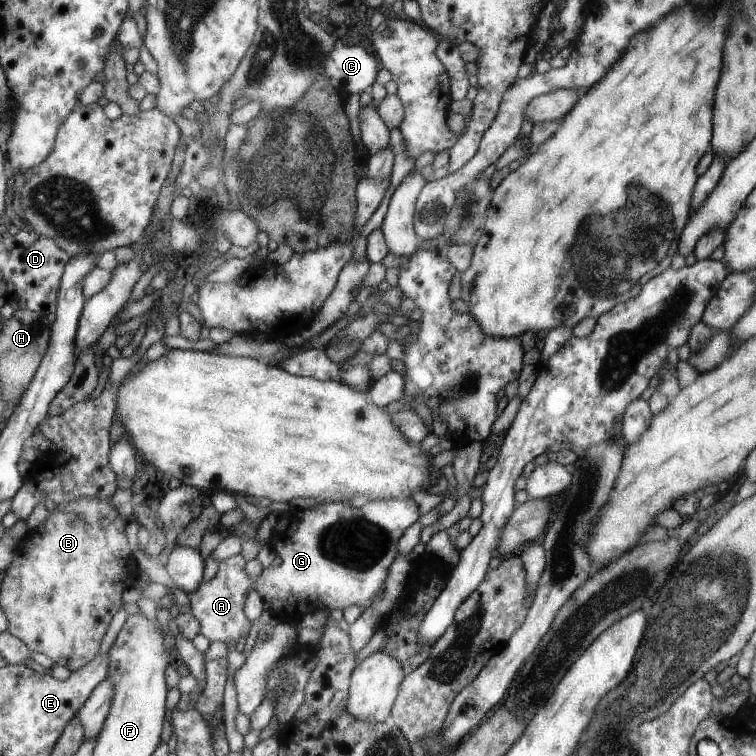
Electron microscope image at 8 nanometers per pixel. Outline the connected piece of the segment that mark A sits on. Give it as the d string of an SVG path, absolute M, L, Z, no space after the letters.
M240 553L219 561L215 575L207 581L201 581L195 590L188 594L192 615L199 623L199 634L208 638L210 642L237 642L246 638L241 635L248 632L251 622L243 614L243 602L247 593L253 588L244 571L246 561Z

